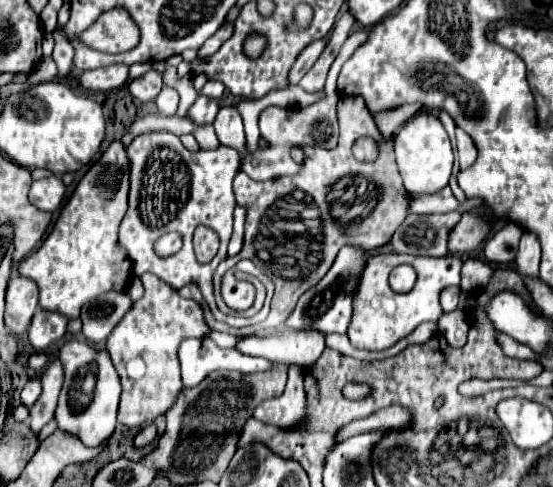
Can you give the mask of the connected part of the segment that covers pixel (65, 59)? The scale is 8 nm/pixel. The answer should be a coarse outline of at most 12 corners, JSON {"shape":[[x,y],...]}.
{"shape":[[54,34],[58,76],[68,76],[74,48],[62,34]]}

